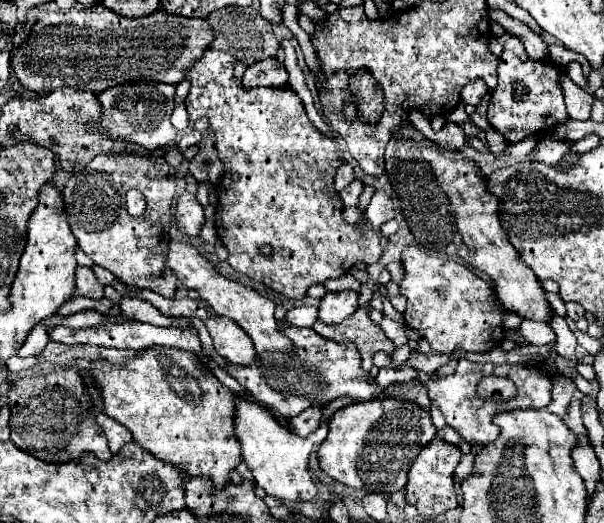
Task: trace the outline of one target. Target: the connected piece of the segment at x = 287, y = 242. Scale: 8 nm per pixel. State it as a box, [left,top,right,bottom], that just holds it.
[186,48,382,298]

